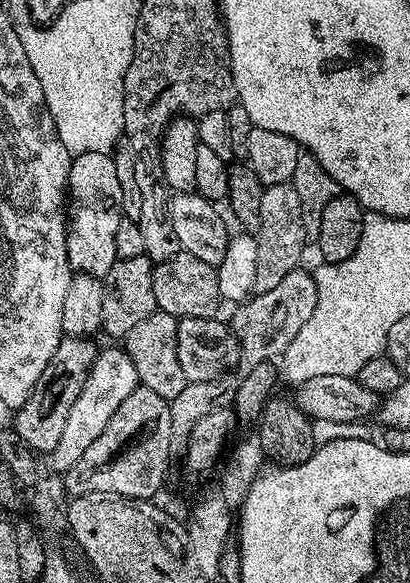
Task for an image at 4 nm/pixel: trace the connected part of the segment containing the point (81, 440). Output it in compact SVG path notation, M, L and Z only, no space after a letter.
M101 348L90 367L90 375L86 375L86 383L82 383L82 391L78 394L78 399L74 399L74 407L70 407L70 415L66 418L66 427L62 430L62 436L58 438L58 443L50 454L51 468L63 475L70 467L74 467L74 463L82 459L90 443L94 443L94 439L102 435L114 411L118 411L118 403L124 402L126 395L130 395L130 391L134 391L139 385L140 380L138 373L134 371L134 363L130 363L130 357L124 353L123 348Z

